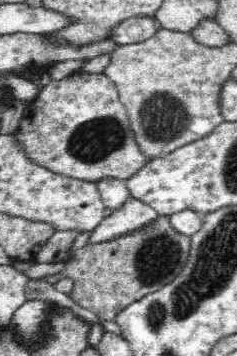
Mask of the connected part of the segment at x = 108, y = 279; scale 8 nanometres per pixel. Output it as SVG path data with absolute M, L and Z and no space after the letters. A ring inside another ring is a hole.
M159 216L154 224L128 236L85 244L67 259L57 275L47 274L39 279L52 285L58 282L58 278L72 279L71 299L100 319L114 321L116 315L133 301L174 281L189 259L190 243L191 238L175 230L169 217ZM137 289L141 289L141 293L137 293Z

